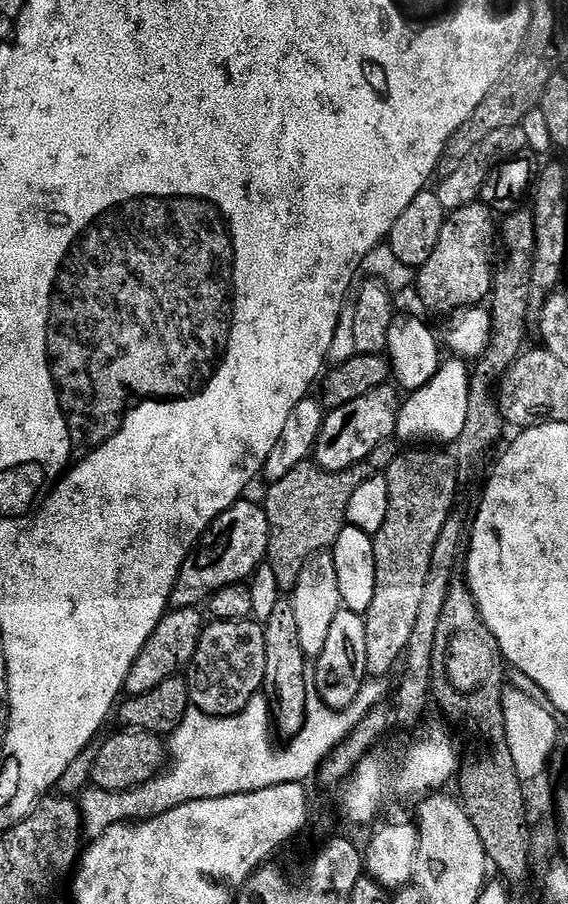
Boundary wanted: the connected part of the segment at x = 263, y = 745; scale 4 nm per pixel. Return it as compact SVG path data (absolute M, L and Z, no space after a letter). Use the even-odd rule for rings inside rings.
M383 677L367 679L360 697L346 708L330 708L319 698L315 699L307 714L303 733L289 743L292 744L289 748L276 748L272 741L272 705L267 695L257 694L244 712L232 717L210 717L192 706L170 736L170 763L166 770L140 788L128 792L111 792L92 786L79 797L84 831L92 838L104 836L115 824L149 820L186 802L245 796L247 792L282 786L289 783L288 772L319 773L329 754L375 713L373 711L389 692L391 695L392 686L390 690L388 683Z

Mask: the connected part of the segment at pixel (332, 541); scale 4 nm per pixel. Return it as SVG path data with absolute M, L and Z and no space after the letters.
M393 441L378 446L362 463L342 472L330 472L307 460L279 482L267 487L264 509L271 526L267 563L274 570L281 589L290 590L307 563L318 554L335 547L341 530L347 525L350 500L363 482L383 475L398 454Z

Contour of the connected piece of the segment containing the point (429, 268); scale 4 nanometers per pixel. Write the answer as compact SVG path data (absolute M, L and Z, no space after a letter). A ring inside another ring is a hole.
M477 202L460 208L445 219L434 254L428 256L414 280L421 302L430 311L459 314L465 308L483 305L491 297L494 283L492 251L496 244L498 248L498 220L495 218L487 203Z

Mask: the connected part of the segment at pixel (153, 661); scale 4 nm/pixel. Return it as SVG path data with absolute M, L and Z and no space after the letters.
M199 607L194 608L172 608L171 610L164 613L164 616L160 621L158 622L158 626L154 630L154 634L150 634L150 638L146 642L146 646L142 646L142 650L138 654L138 658L134 662L134 666L130 670L130 674L126 678L126 682L124 683L124 692L127 693L129 697L136 697L140 695L146 694L148 691L154 690L155 687L161 686L164 682L166 682L168 679L172 677L179 677L181 673L184 671L183 668L187 666L188 663L191 662L192 659L197 659L198 653L201 651L200 647L200 640L203 638L205 631L206 631L206 619L204 620L204 616L202 613L200 613L201 609Z

